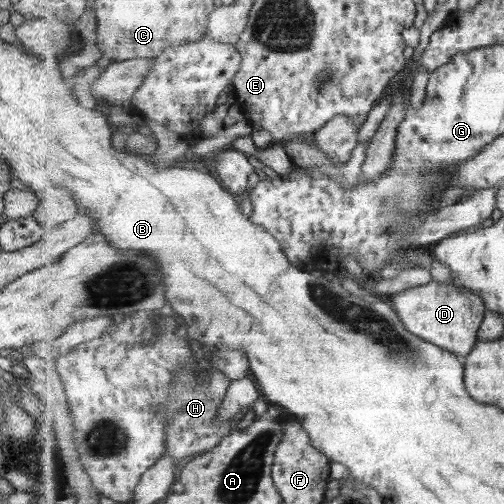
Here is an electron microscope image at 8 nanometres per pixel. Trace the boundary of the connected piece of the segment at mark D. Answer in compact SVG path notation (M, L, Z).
M432 281L424 286L403 290L388 299L398 311L407 330L462 359L469 356L478 344L478 334L488 311L481 296L466 287L456 286L454 282Z

